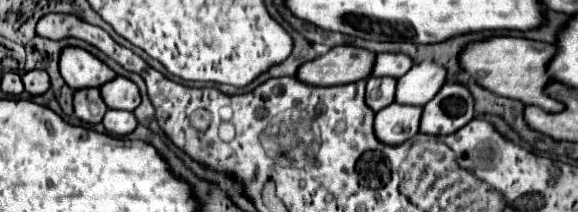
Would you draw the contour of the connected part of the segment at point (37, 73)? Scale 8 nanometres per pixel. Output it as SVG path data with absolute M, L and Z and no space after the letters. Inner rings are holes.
M30 70L22 76L24 88L26 92L30 92L32 96L36 94L44 94L50 88L50 76L44 70Z

